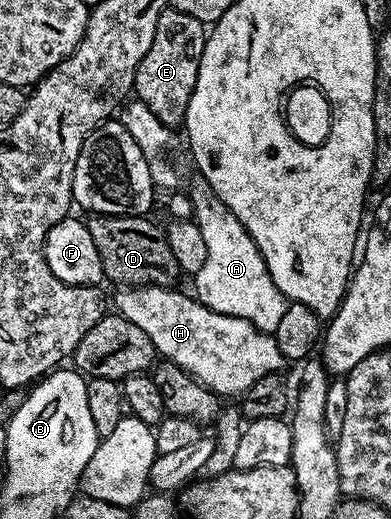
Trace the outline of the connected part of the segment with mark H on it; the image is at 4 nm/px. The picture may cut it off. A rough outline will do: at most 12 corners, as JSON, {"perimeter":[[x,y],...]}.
{"perimeter":[[175,287],[115,311],[221,398],[280,372],[275,335]]}

